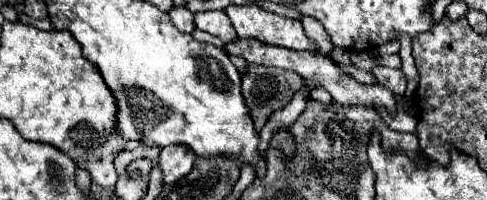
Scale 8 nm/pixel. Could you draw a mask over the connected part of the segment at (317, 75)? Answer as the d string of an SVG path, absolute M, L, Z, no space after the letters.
M237 38L235 42L225 44L225 52L233 54L233 56L241 56L251 64L259 64L259 66L277 66L283 70L293 70L297 74L301 74L305 80L313 80L319 86L323 86L337 104L341 106L385 106L389 112L395 110L395 96L391 94L391 90L387 90L385 86L365 86L359 84L357 80L353 80L351 76L347 76L329 56L323 56L319 52L311 54L311 52L299 52L299 50L287 50L283 46L265 46L263 42L255 40L255 38Z

